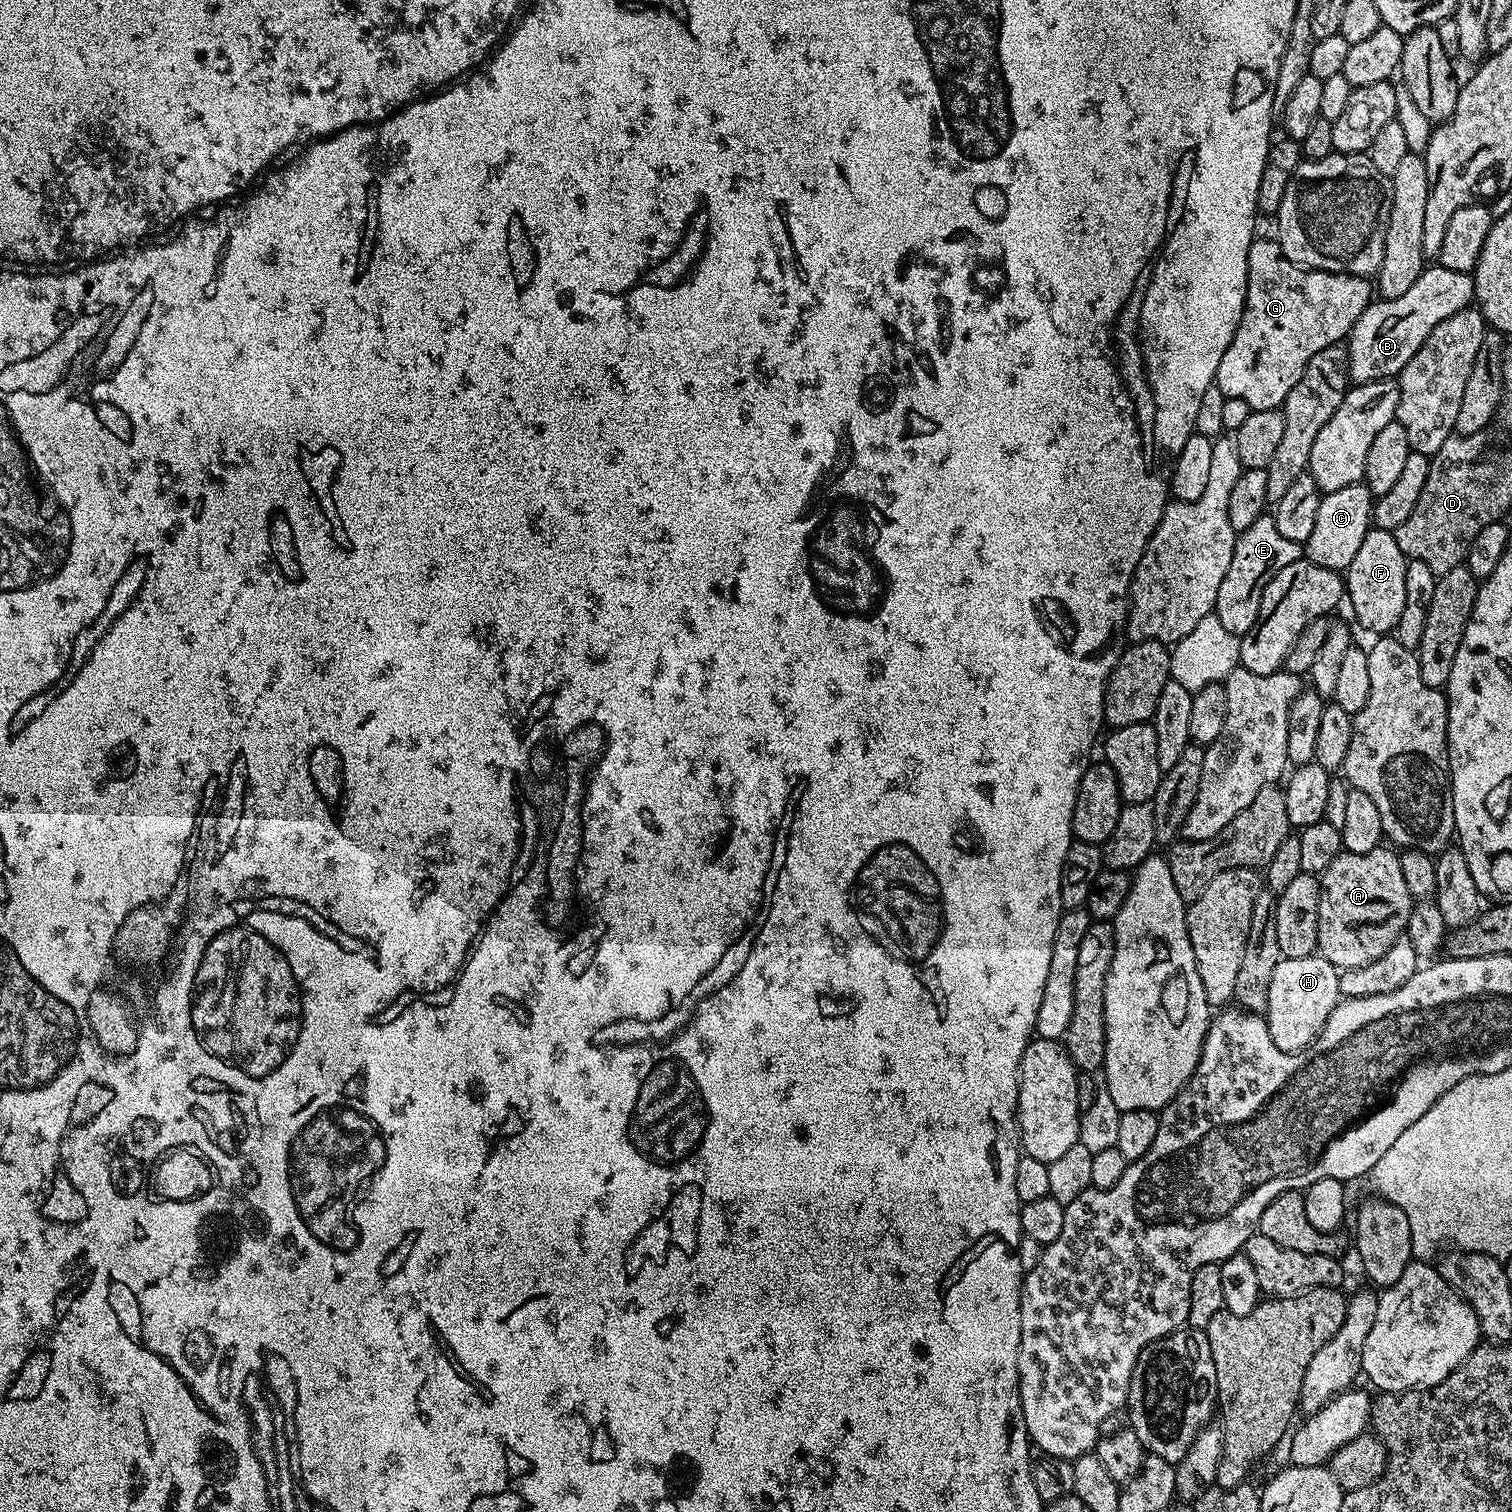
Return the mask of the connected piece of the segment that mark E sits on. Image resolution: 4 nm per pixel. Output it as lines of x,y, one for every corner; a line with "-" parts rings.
1265,514
1253,522
1245,532
1239,533
1234,546
1234,558
1230,558
1230,566
1226,570
1226,578
1222,578
1222,586
1218,586
1218,598
1214,614
1226,630
1235,636
1245,636
1254,626
1258,618
1258,606
1262,606
1262,594
1266,586
1278,574
1278,570
1290,566
1290,562
1301,559
1302,545
1290,542
1274,526
1271,514

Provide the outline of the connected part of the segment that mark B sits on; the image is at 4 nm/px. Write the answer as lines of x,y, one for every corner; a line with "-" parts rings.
1439,266
1425,267
1418,282
1414,282
1414,286
1410,286
1402,298
1377,299
1368,305
1358,322
1354,322
1346,337
1346,375
1349,381
1358,385
1399,377
1406,362
1410,362
1410,358
1418,354
1422,342
1430,338
1430,330
1434,330
1438,322
1450,318
1450,314
1458,314
1458,310
1469,307
1473,300
1472,277
1469,273

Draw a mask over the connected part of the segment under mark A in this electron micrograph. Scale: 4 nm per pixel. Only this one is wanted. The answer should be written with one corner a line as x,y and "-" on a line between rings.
1381,846
1375,848
1374,850
1368,851
1367,854
1354,854
1353,852
1341,851
1340,856
1334,858
1334,862
1330,862
1330,866
1326,866
1324,872
1319,873
1320,901
1318,902
1318,942
1316,943
1316,952
1322,958
1326,958
1326,962
1330,962
1338,970
1361,968
1370,962
1374,962
1382,954
1386,954
1386,950
1399,936
1405,935
1414,897
1410,894
1410,889
1406,886
1406,881
1403,878
1399,855
1391,847
1388,847
1389,849
1387,847

